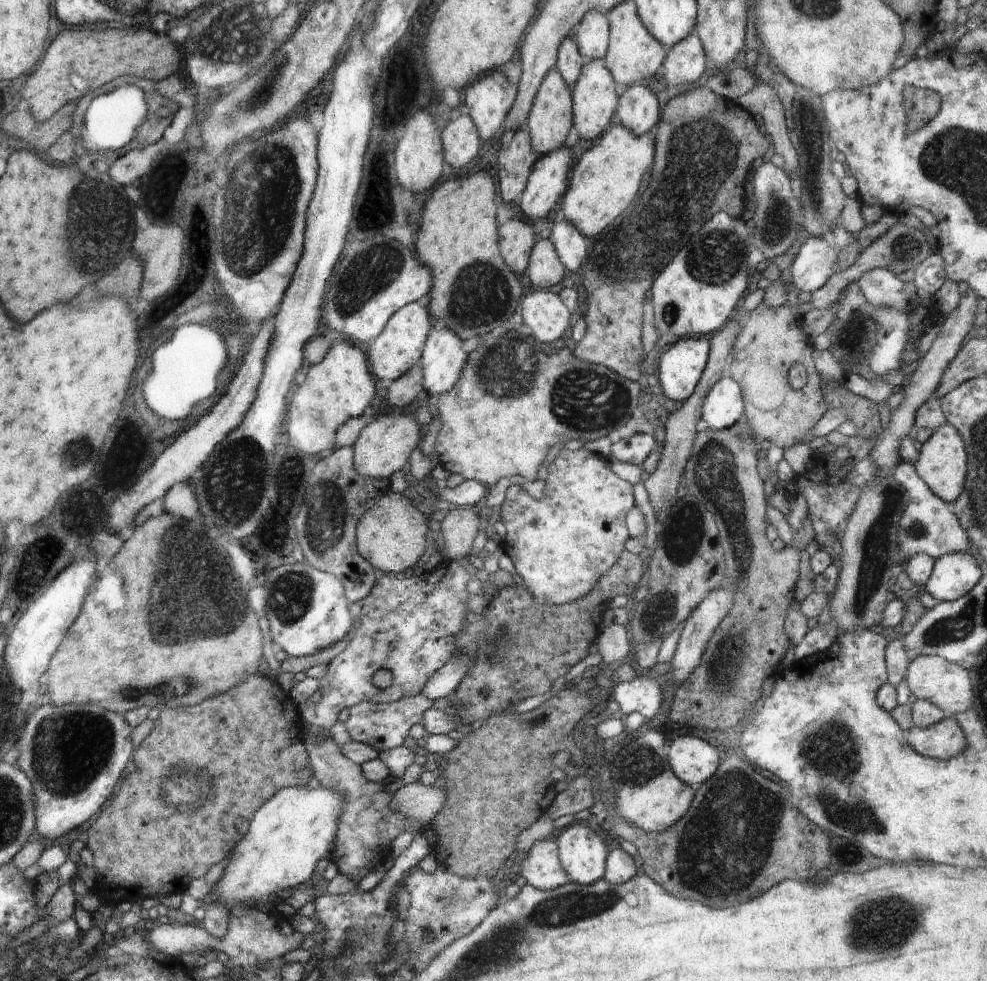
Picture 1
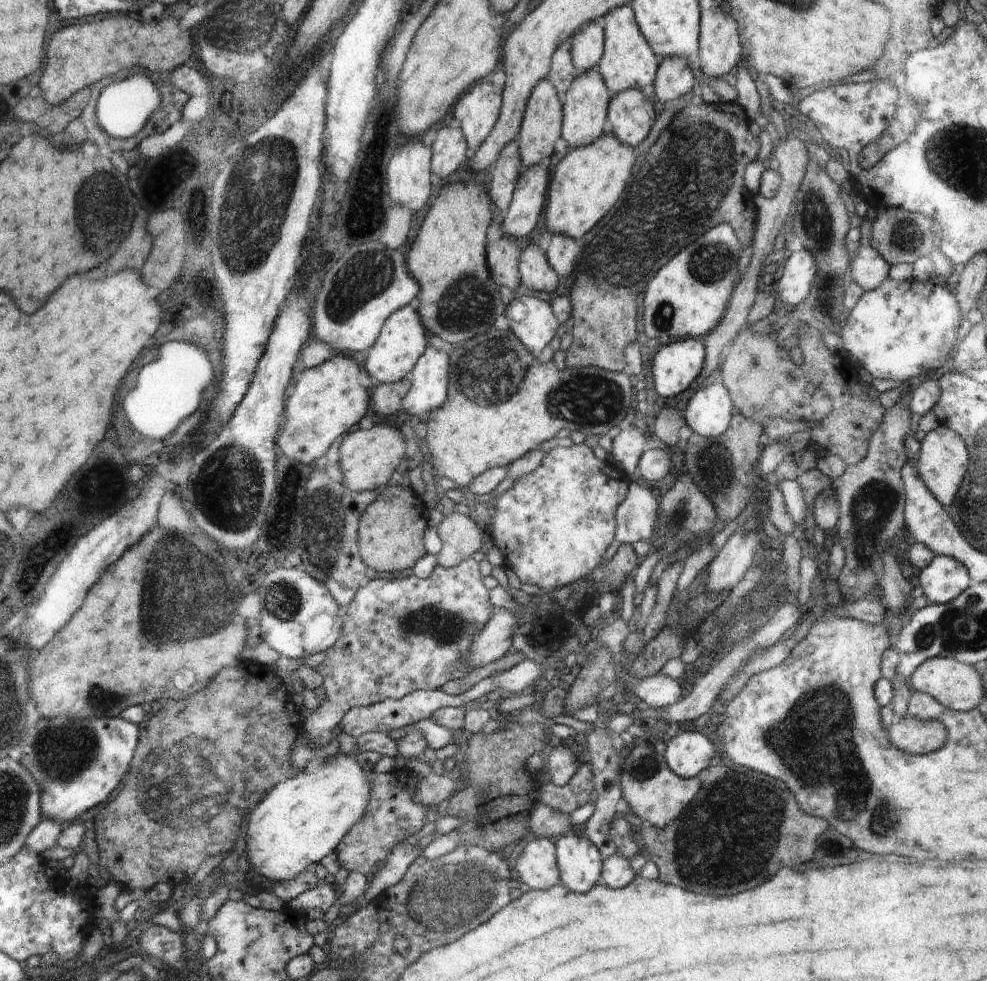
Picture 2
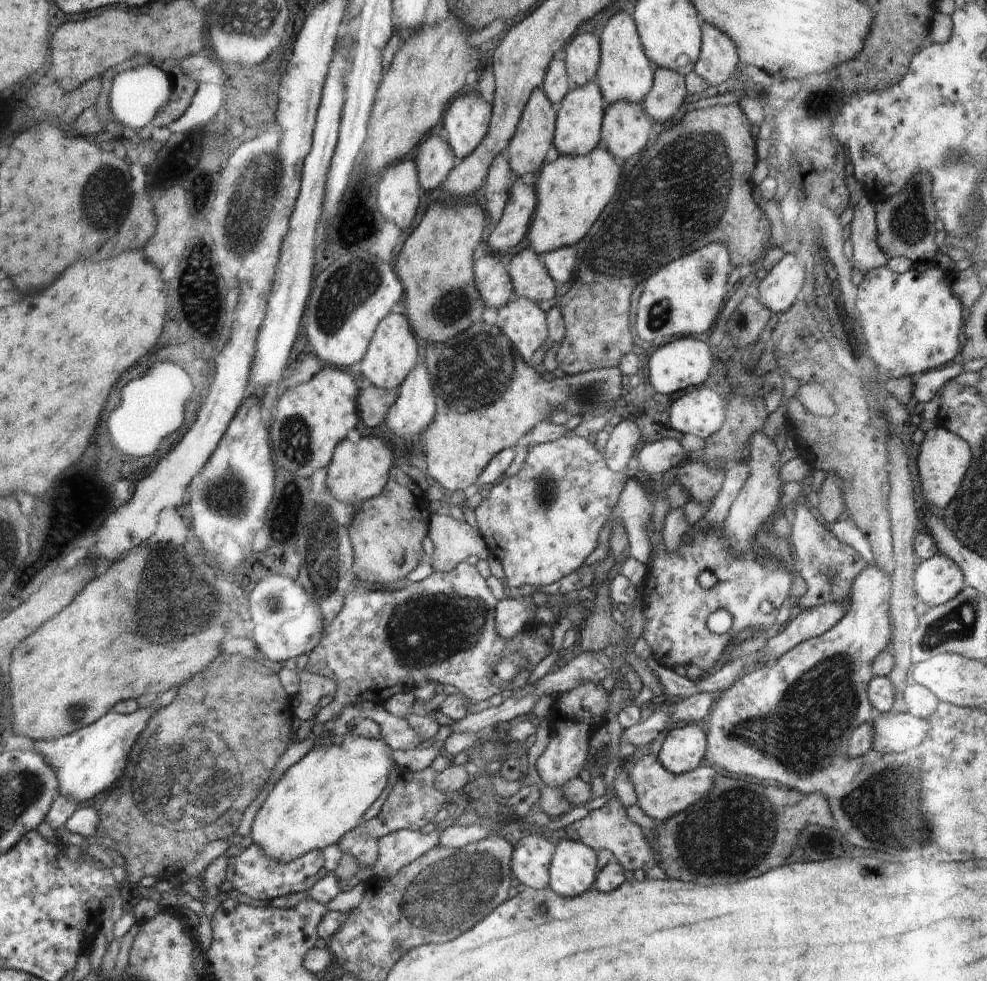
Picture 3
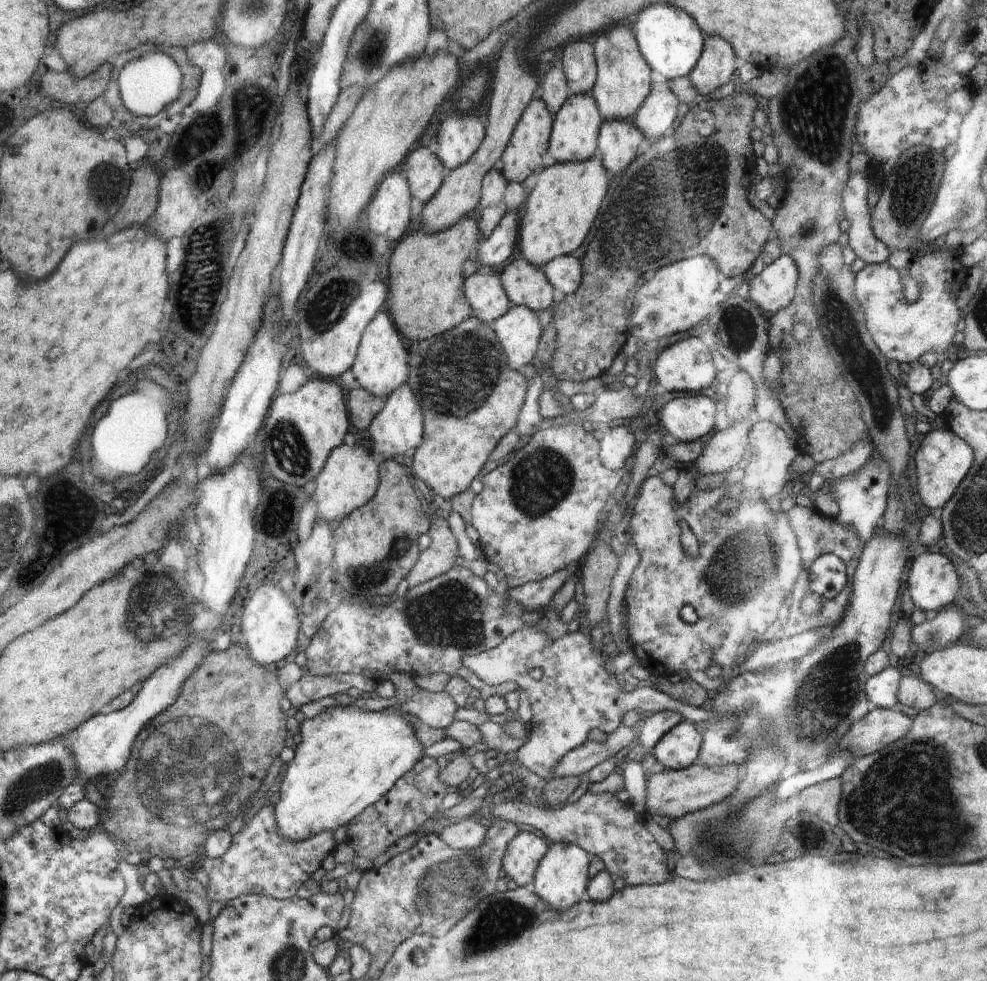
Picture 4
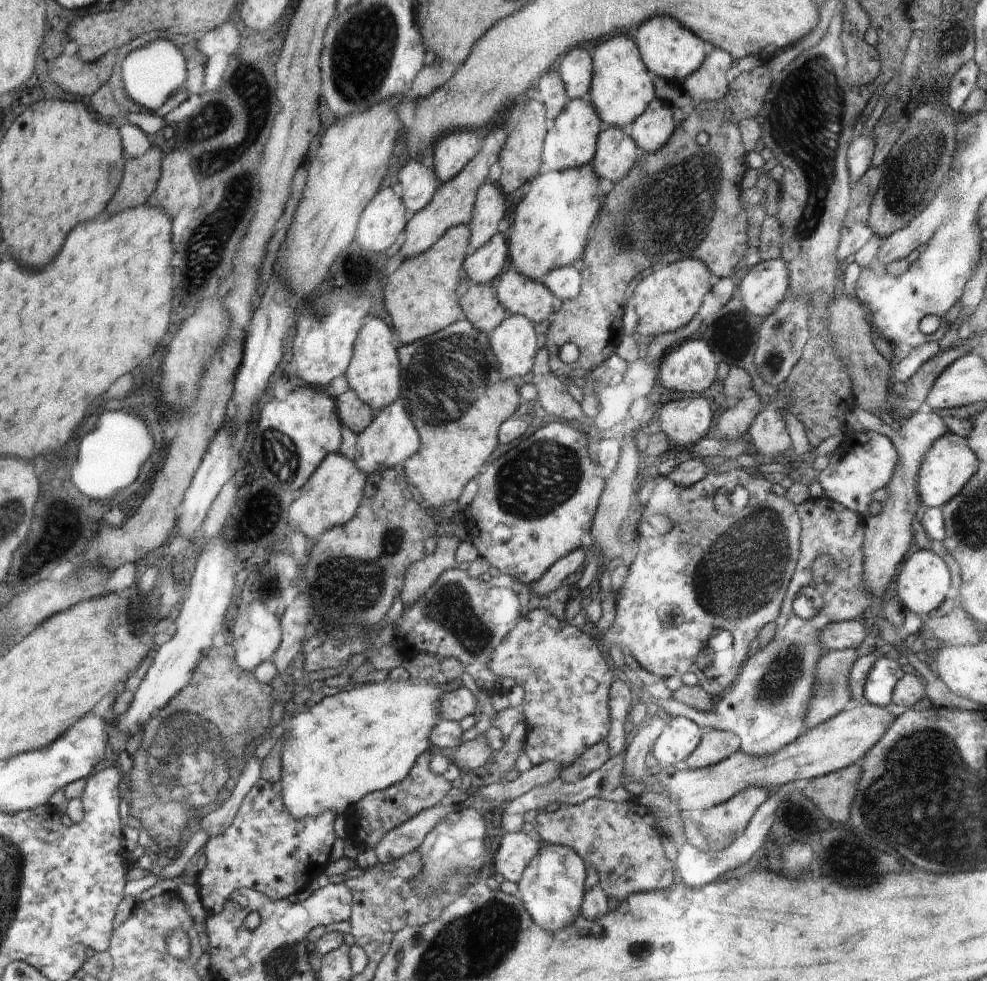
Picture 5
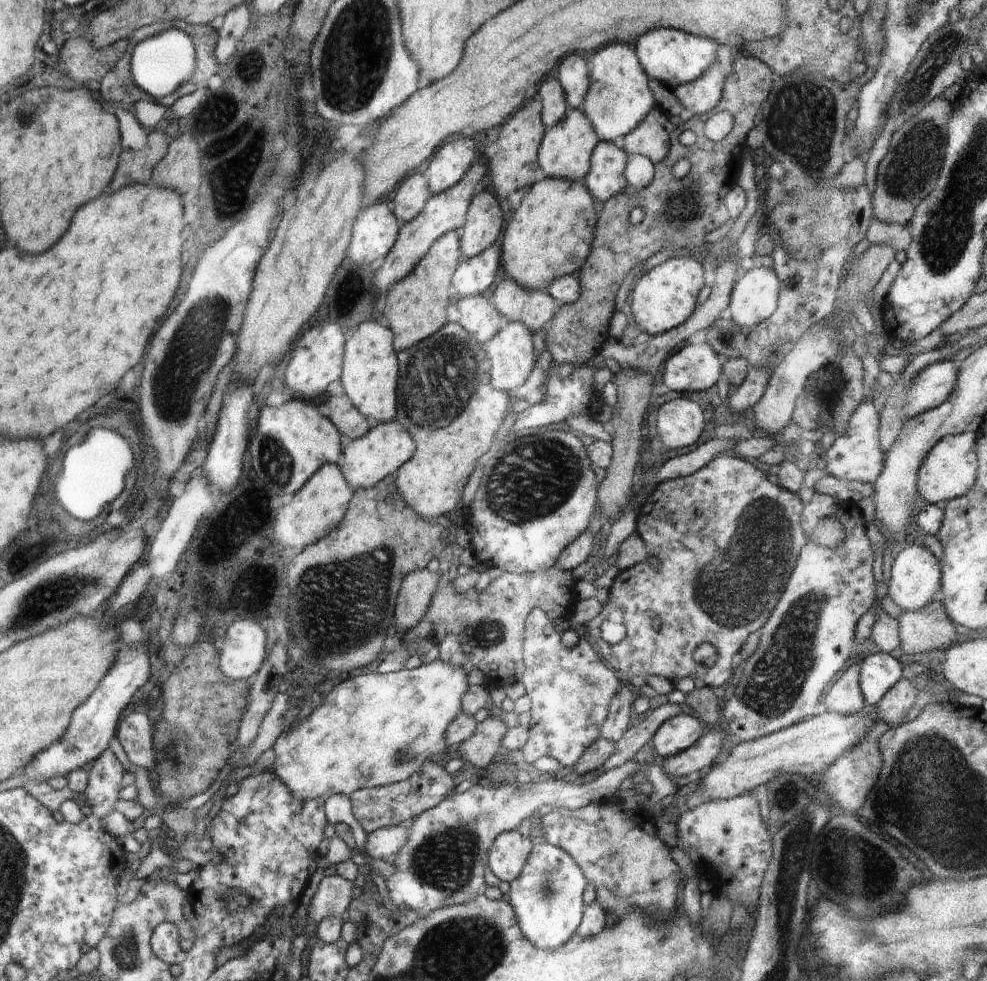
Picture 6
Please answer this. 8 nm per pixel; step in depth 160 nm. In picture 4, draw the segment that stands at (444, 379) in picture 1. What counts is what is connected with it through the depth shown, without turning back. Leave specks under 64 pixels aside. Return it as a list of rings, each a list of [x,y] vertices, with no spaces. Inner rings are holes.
[[[407,382],[394,390],[386,400],[382,412],[374,418],[368,428],[368,432],[373,442],[372,450],[380,457],[398,459],[408,452],[410,448],[417,446],[424,438],[424,418],[422,418],[422,407],[411,385]]]

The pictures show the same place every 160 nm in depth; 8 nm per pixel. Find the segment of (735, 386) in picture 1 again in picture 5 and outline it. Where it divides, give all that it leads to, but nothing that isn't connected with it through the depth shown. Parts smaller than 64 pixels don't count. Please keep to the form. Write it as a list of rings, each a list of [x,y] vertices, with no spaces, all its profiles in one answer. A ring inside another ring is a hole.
[[[703,397],[669,401],[657,408],[662,432],[669,438],[672,448],[696,444],[708,434],[713,411]]]

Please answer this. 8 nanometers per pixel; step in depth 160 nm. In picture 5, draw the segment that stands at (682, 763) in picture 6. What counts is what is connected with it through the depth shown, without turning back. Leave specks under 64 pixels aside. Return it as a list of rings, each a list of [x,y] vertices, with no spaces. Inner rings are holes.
[[[706,730],[698,748],[684,765],[693,769],[706,768],[724,760],[740,748],[741,742],[733,732]]]

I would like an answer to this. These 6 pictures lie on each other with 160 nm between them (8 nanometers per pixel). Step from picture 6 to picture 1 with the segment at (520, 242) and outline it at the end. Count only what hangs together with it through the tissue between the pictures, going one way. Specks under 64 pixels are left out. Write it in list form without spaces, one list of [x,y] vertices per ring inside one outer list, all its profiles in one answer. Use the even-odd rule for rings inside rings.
[[[617,122],[602,136],[582,155],[572,170],[571,188],[564,195],[560,211],[560,217],[573,222],[584,236],[596,236],[628,208],[654,160],[652,138],[656,136],[656,132],[652,135],[637,135]]]

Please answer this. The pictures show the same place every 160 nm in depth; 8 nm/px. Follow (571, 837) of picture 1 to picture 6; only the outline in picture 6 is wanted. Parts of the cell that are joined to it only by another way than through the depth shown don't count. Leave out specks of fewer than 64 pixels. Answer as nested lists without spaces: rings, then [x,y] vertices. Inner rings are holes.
[[[547,842],[535,844],[523,872],[510,883],[507,893],[523,935],[534,946],[544,950],[552,950],[570,941],[580,924],[583,924],[584,913],[589,905],[584,904],[584,892],[588,884],[592,882],[588,882],[579,863],[567,851]]]

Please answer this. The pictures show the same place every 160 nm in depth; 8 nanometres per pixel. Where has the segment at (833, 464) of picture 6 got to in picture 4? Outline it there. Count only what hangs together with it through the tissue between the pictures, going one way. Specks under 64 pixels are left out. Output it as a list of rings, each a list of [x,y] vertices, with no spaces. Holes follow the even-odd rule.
[[[874,452],[871,458],[851,476],[845,476],[840,481],[827,483],[825,490],[830,492],[839,506],[839,513],[836,518],[840,523],[848,525],[847,527],[852,529],[862,547],[868,544],[873,536],[874,528],[882,520],[881,516],[887,506],[890,483],[891,470],[878,452]]]

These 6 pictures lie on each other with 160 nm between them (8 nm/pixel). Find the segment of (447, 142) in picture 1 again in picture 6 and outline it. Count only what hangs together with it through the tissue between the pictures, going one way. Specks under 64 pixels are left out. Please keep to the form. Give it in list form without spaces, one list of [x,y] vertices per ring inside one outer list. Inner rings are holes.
[[[422,173],[412,174],[399,186],[391,201],[395,206],[395,217],[405,223],[418,217],[426,208],[431,195],[427,177]]]

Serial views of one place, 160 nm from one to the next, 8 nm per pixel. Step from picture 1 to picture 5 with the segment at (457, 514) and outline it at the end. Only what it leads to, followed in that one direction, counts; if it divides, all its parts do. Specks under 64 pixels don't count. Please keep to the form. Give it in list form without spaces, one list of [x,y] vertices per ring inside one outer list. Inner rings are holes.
[[[441,533],[437,537],[436,550],[408,568],[407,582],[401,594],[404,609],[408,605],[414,604],[437,579],[437,576],[440,576],[440,573],[454,566],[455,552],[460,543],[458,537]]]

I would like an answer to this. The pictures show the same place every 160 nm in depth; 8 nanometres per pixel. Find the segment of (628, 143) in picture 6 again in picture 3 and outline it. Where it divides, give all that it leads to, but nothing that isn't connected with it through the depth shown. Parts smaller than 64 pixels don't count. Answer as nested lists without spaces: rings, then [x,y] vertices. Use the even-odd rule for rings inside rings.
[[[664,67],[655,73],[655,86],[642,105],[654,121],[665,122],[676,113],[687,96],[685,75]]]

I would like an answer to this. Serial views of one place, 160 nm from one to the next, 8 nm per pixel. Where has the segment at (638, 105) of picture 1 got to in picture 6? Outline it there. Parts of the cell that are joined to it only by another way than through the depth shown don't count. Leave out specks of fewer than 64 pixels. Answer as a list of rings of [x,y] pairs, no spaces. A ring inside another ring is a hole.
[[[600,141],[592,153],[591,173],[584,179],[587,189],[600,202],[608,201],[626,186],[626,151],[613,142]]]

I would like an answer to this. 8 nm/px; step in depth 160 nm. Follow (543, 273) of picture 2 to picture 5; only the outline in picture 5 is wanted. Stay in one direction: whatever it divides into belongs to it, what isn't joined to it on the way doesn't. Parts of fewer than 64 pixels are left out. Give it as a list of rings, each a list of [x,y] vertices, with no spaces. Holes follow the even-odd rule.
[[[510,267],[496,282],[498,299],[512,315],[524,315],[532,322],[542,322],[554,310],[551,290],[540,281],[528,278]]]

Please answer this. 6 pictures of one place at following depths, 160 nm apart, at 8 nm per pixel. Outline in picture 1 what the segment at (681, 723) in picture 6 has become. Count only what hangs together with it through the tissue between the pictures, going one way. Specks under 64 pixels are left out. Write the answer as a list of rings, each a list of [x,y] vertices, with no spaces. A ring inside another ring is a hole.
[[[690,735],[676,737],[665,757],[676,776],[688,786],[696,788],[710,778],[720,764],[719,749],[707,741]]]

